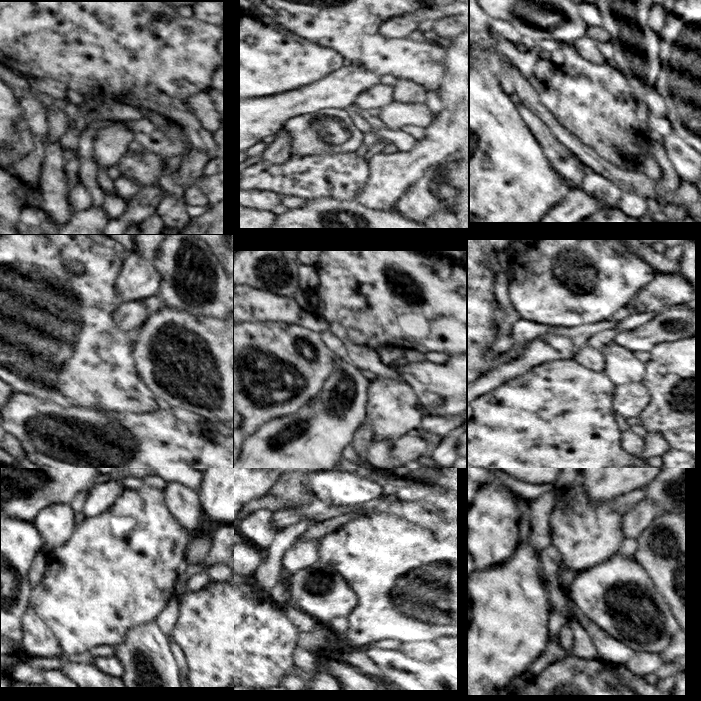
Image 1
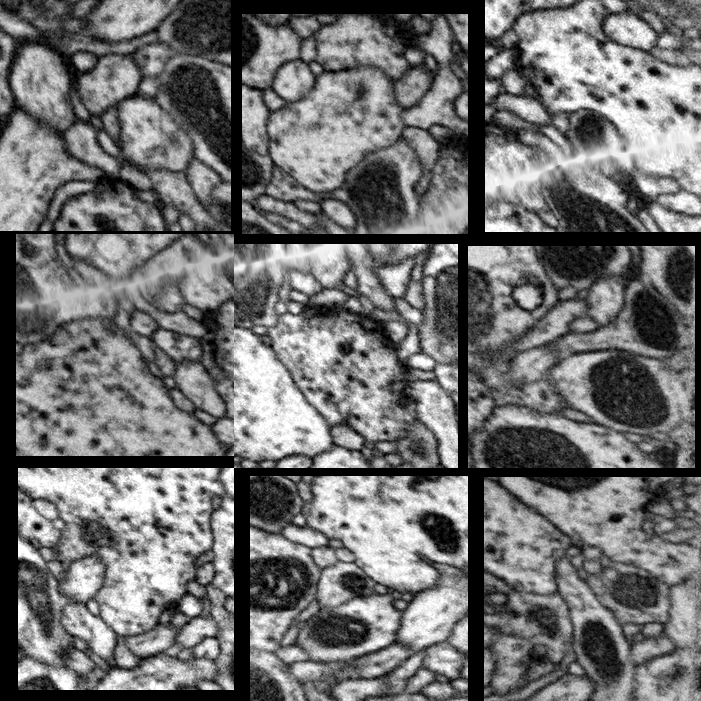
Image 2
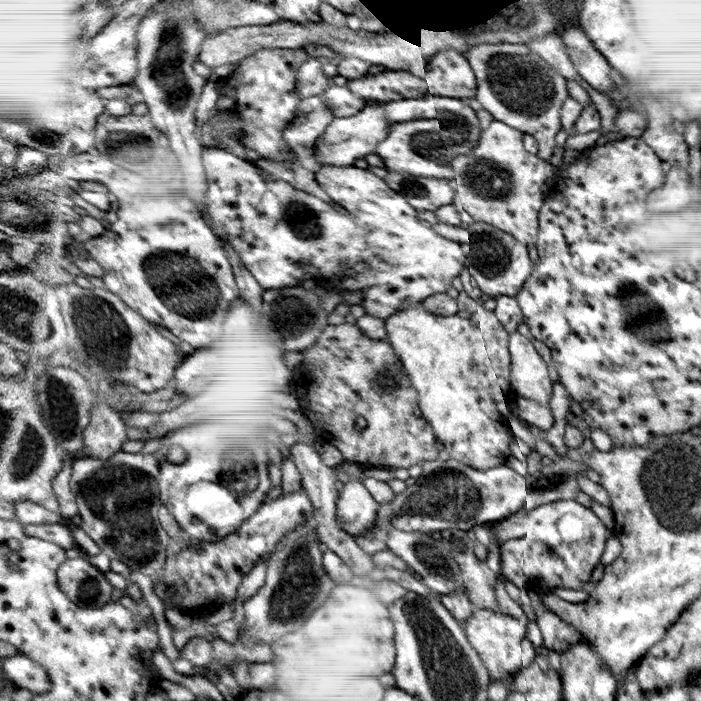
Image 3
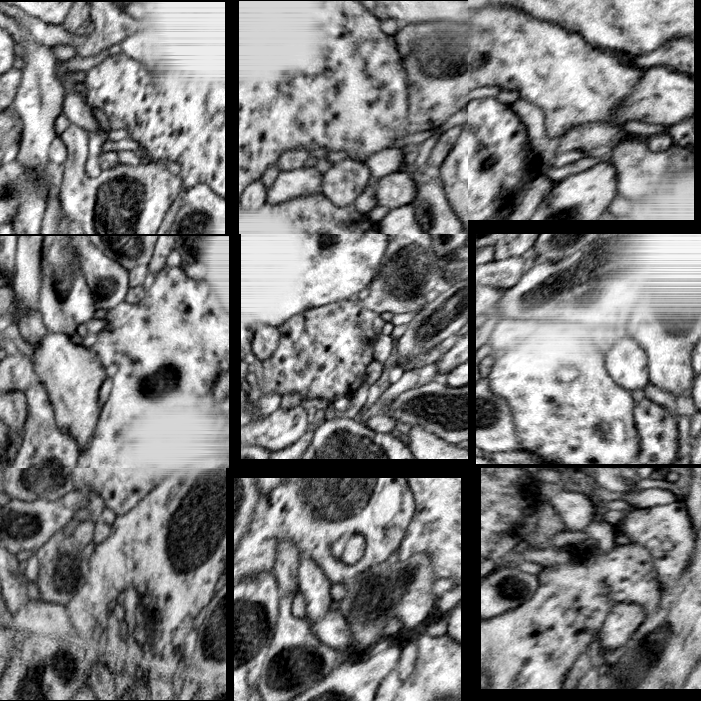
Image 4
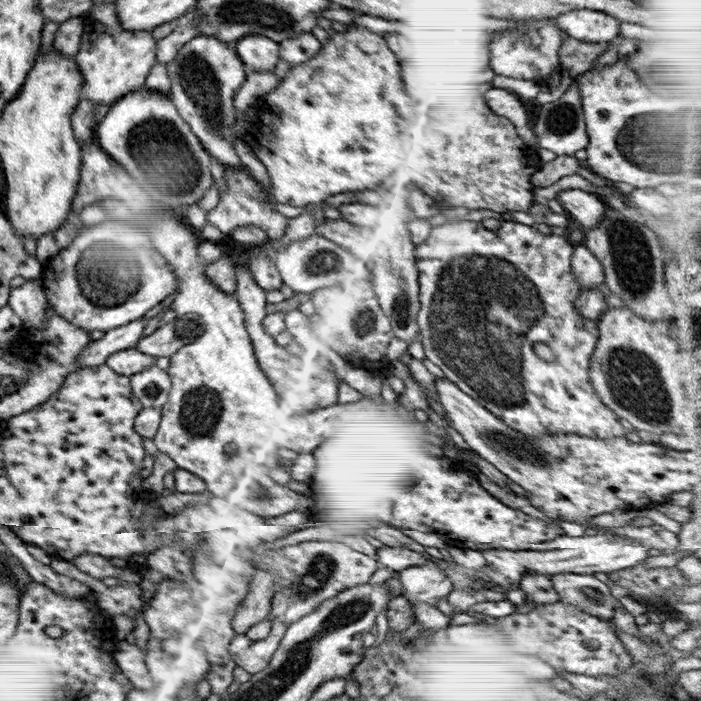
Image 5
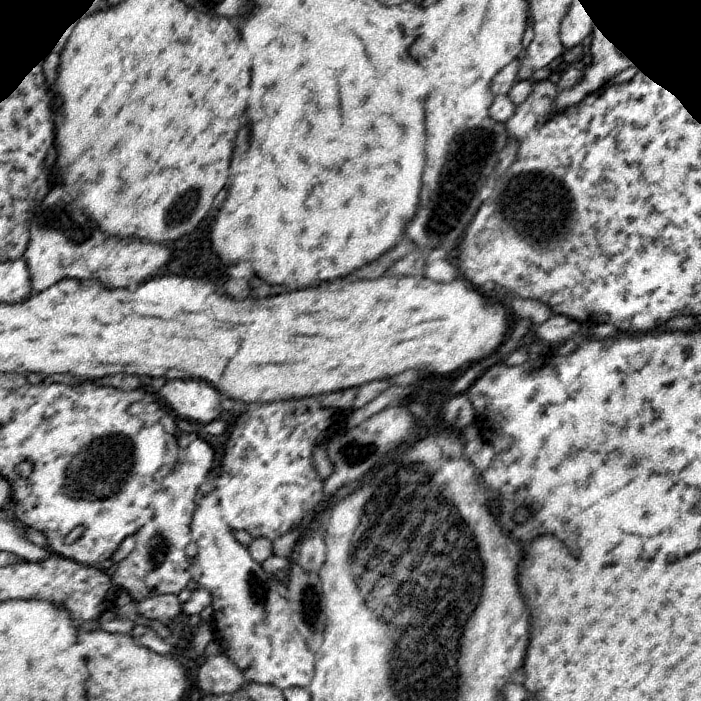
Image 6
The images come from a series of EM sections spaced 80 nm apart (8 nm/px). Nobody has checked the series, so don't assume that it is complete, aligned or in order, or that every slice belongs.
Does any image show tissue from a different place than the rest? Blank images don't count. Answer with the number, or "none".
6

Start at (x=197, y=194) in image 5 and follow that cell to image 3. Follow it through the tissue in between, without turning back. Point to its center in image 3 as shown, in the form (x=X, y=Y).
(x=501, y=643)

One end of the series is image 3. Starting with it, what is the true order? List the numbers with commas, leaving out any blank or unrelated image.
3, 2, 4, 1, 5

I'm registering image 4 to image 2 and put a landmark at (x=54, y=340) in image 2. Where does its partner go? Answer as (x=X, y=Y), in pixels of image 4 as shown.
(x=389, y=65)

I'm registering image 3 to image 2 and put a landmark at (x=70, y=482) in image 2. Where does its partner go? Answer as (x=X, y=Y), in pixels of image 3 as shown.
(x=653, y=292)

